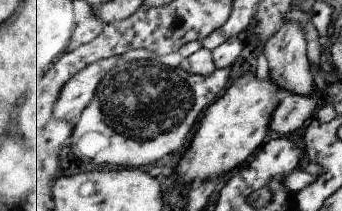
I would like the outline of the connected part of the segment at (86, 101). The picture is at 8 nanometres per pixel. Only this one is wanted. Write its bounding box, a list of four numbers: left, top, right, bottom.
[53,57,118,123]

